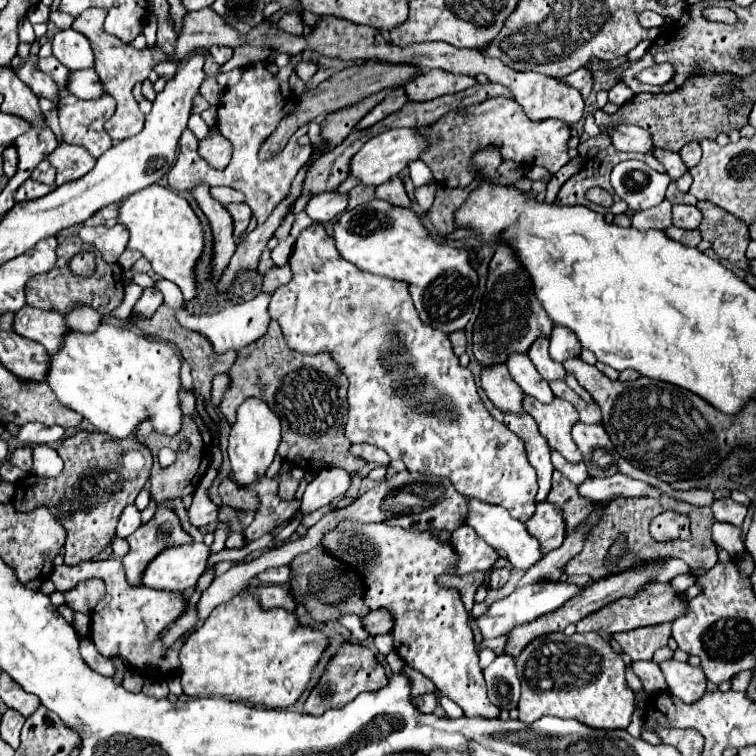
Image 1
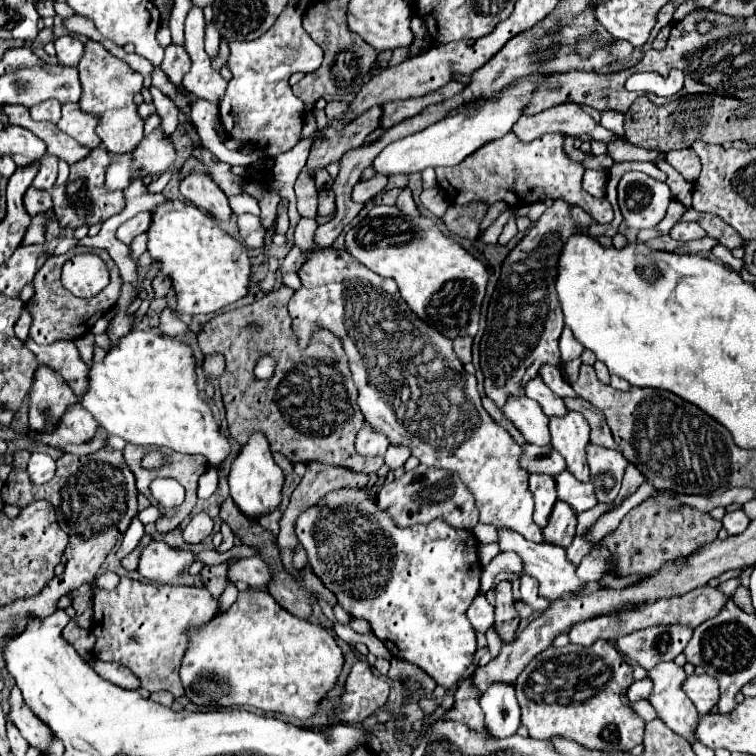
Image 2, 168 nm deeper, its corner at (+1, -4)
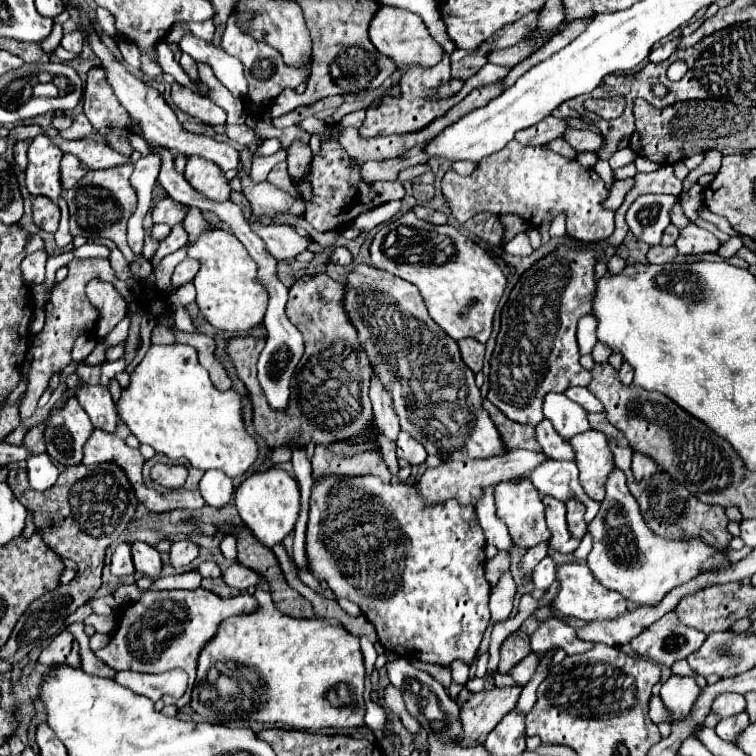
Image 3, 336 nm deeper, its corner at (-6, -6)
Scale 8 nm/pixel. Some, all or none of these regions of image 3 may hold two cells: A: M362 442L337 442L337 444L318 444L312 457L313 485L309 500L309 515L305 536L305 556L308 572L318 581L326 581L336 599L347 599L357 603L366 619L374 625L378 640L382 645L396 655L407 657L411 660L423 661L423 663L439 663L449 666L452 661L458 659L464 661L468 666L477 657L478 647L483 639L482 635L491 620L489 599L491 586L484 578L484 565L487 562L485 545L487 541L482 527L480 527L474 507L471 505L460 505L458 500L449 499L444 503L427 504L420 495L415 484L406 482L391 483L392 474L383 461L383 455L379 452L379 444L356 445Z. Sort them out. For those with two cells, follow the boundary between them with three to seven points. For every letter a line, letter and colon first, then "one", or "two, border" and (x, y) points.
A: two, border (314, 479), (325, 473), (330, 475), (373, 474), (385, 482), (389, 482)

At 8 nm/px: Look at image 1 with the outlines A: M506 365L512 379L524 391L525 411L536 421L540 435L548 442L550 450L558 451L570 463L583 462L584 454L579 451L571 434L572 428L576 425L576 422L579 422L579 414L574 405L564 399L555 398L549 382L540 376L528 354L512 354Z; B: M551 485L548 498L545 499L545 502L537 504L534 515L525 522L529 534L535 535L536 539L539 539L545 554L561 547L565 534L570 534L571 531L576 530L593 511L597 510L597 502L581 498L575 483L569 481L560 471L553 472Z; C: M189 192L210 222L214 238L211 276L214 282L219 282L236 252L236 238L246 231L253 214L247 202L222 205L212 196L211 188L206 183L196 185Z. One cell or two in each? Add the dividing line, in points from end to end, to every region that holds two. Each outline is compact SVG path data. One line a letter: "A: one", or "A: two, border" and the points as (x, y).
A: two, border (525, 396), (531, 395), (544, 403), (550, 402), (555, 398)
B: two, border (545, 501), (553, 502), (560, 508), (565, 522), (566, 533)
C: two, border (225, 205), (225, 208), (232, 217), (232, 234), (235, 238)

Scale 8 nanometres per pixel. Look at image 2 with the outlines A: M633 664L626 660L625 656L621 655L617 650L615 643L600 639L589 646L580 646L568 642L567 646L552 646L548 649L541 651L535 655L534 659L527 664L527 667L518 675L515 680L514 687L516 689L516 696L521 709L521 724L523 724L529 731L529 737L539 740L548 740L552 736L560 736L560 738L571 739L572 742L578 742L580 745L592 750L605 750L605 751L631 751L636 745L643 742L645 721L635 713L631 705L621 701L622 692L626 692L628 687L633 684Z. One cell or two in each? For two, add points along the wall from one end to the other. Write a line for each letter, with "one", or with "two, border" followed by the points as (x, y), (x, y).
A: one

